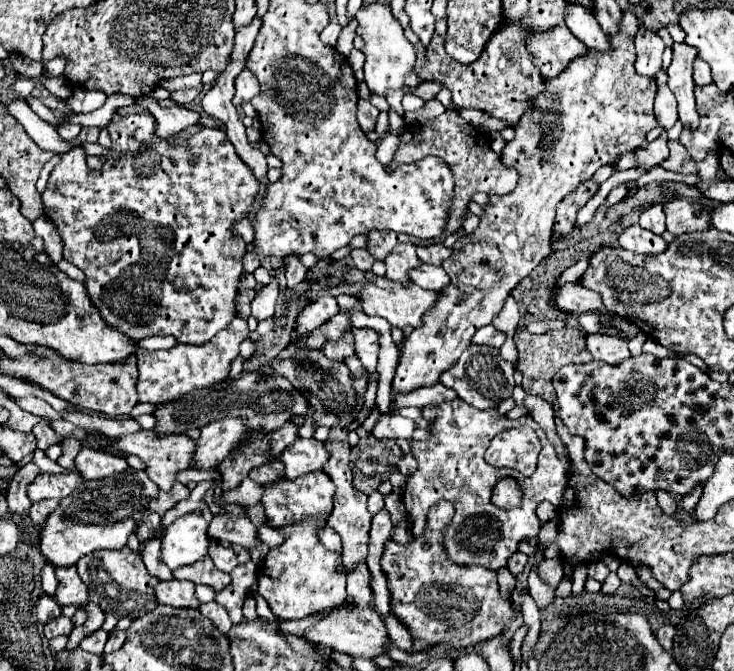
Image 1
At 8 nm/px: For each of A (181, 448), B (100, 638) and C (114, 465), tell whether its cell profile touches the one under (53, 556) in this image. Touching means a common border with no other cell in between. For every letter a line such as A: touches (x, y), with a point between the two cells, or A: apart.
A: touches (151, 480)
B: apart
C: touches (106, 476)

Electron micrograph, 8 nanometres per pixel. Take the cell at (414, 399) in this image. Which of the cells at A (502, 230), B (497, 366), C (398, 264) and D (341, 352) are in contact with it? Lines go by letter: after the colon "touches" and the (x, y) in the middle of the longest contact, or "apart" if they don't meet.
A: touches (416, 388)
B: touches (449, 388)
C: apart
D: apart

